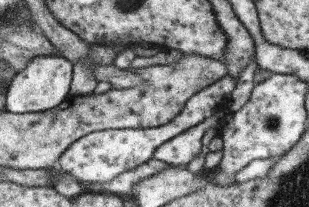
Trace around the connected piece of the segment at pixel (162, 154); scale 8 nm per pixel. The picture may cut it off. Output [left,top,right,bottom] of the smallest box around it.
[152,108,226,166]

